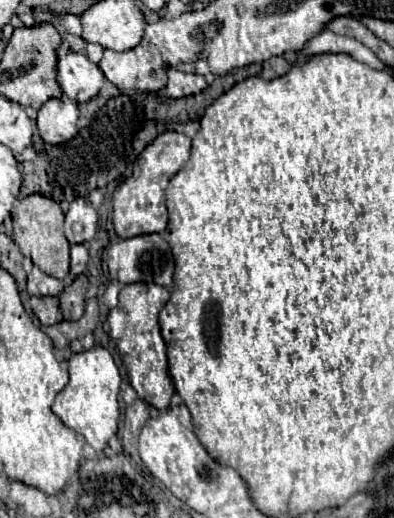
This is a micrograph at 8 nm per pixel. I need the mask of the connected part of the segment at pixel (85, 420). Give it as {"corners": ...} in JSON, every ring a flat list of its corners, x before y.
{"corners":[[95,345,89,351,75,353,69,359,69,383,57,393,53,413,95,449,103,451,119,425,119,369,105,347]]}

